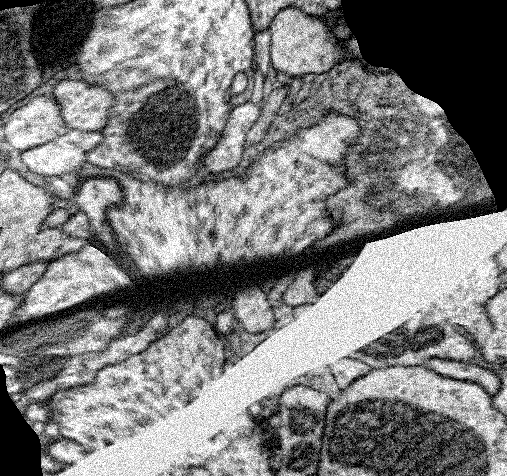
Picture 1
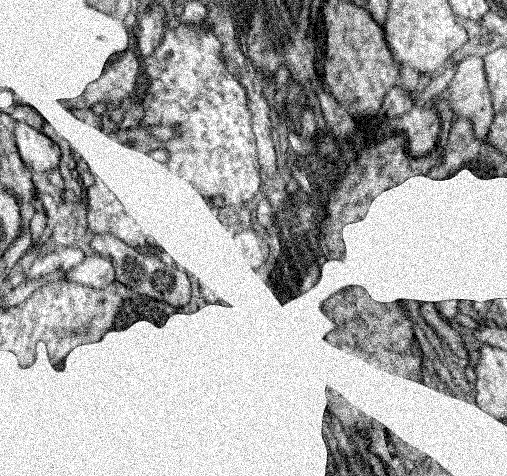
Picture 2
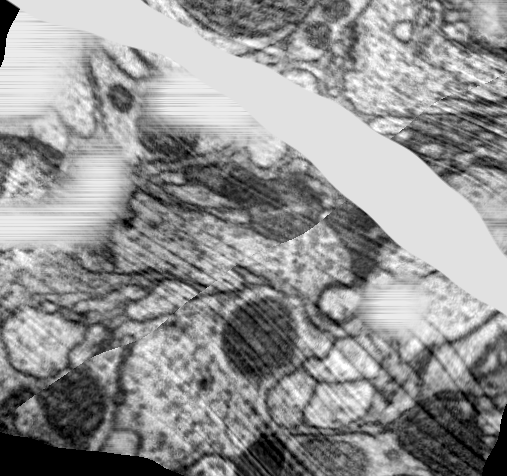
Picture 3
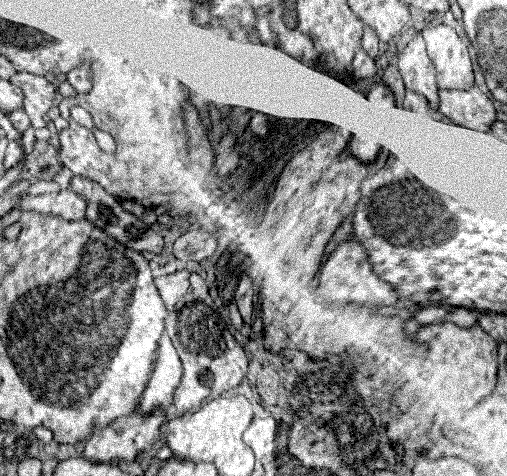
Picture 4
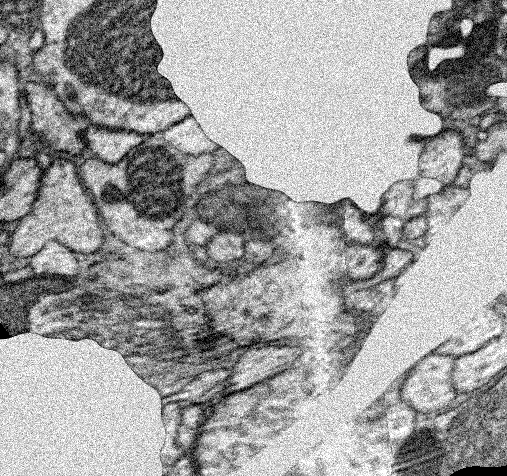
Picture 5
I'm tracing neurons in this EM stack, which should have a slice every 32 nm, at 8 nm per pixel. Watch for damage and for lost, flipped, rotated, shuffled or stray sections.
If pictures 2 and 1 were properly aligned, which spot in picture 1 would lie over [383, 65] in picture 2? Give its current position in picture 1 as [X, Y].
[83, 259]

